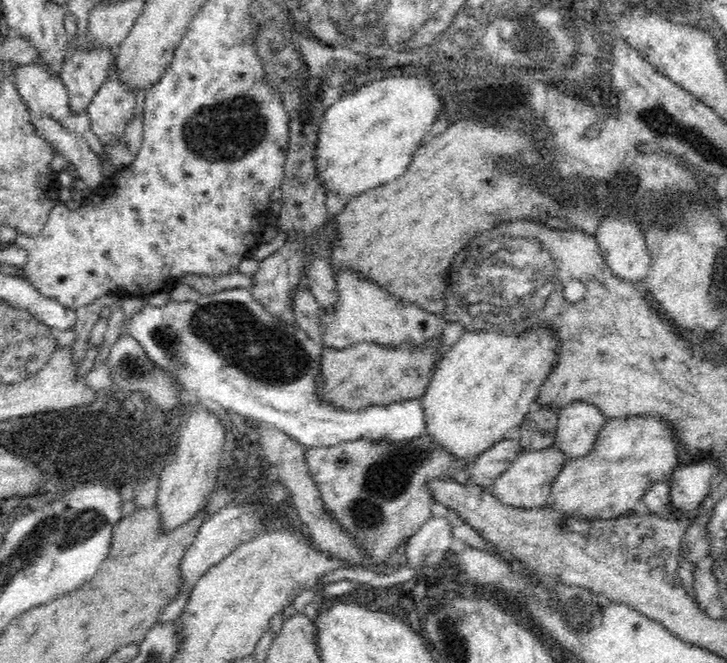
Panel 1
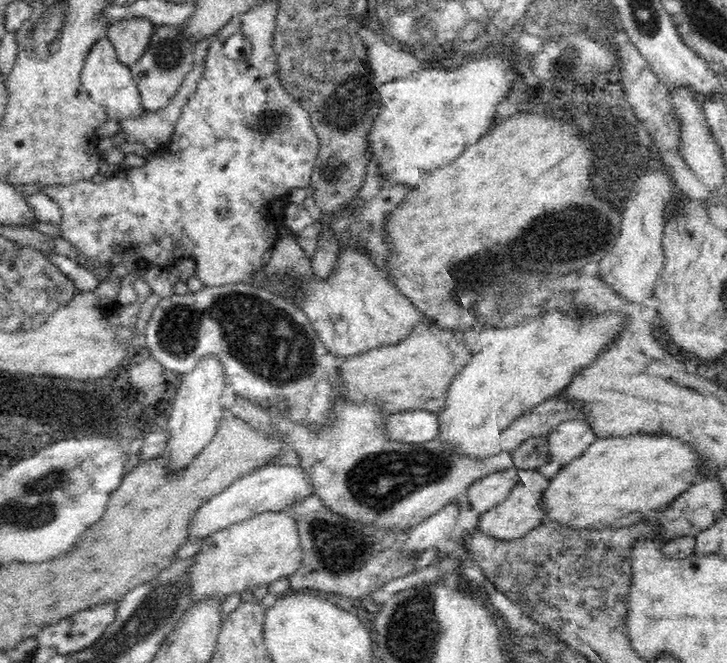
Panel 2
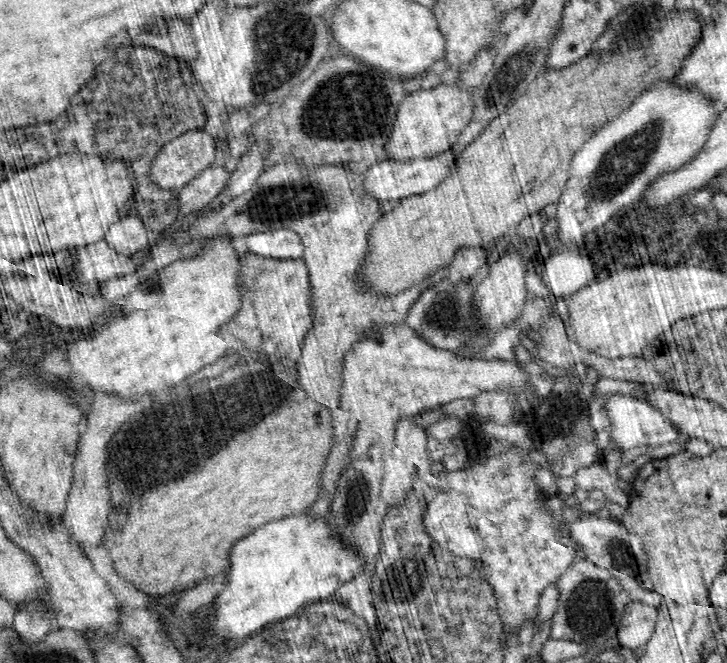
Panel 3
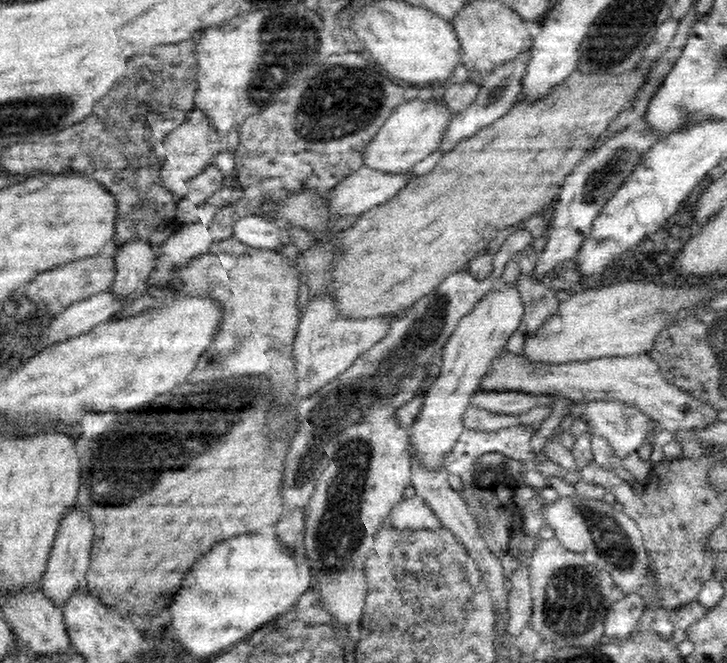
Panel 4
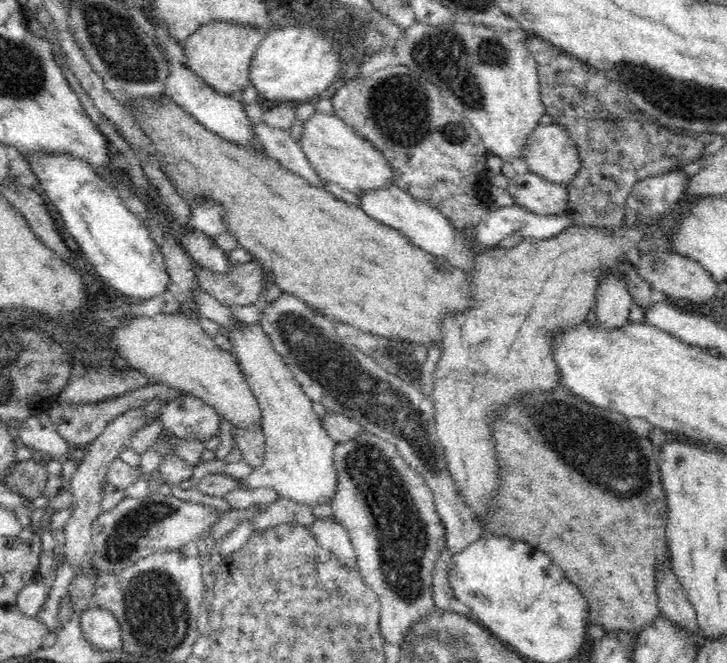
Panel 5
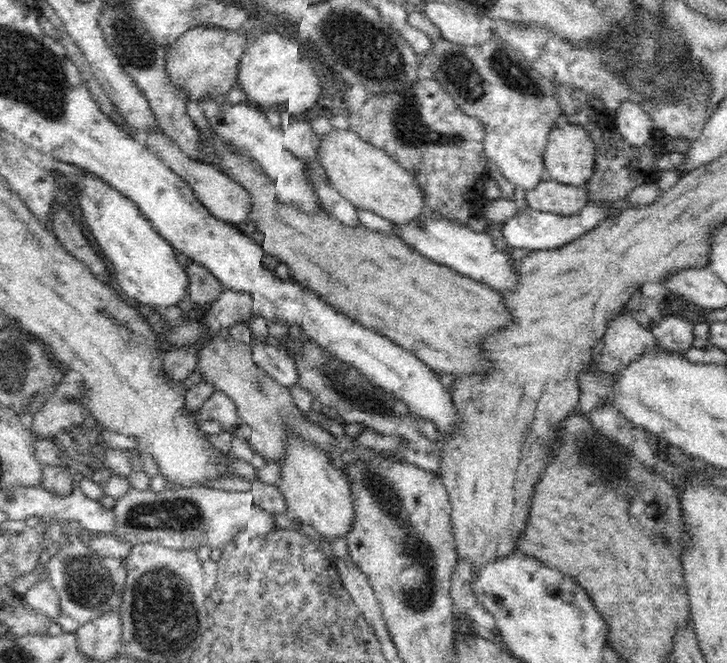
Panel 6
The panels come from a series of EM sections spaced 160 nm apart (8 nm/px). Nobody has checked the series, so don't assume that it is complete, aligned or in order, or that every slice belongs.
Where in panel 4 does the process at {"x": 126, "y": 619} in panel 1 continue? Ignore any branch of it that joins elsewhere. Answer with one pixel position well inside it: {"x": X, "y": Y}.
{"x": 397, "y": 252}

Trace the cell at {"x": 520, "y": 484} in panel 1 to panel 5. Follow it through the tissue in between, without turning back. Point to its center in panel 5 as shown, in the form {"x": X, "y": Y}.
{"x": 550, "y": 153}

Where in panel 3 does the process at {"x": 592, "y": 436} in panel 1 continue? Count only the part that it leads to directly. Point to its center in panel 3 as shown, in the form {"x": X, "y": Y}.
{"x": 128, "y": 236}

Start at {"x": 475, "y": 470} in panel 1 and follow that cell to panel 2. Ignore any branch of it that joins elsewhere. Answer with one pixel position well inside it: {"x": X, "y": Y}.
{"x": 490, "y": 491}

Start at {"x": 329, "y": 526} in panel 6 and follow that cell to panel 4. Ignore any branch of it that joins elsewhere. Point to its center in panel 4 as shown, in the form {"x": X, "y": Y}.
{"x": 482, "y": 336}

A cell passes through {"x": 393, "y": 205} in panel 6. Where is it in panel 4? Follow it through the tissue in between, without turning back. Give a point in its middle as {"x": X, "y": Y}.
{"x": 414, "y": 131}

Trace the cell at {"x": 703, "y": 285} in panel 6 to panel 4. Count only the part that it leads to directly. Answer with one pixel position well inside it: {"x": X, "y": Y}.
{"x": 63, "y": 287}

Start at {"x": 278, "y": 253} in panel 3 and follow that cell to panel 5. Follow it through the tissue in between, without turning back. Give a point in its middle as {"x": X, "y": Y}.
{"x": 499, "y": 223}

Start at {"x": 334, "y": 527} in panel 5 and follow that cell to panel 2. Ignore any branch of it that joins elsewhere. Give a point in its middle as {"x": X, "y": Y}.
{"x": 216, "y": 193}

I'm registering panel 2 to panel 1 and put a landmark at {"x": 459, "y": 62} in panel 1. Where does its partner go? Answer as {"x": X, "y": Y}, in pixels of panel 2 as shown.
{"x": 494, "y": 72}

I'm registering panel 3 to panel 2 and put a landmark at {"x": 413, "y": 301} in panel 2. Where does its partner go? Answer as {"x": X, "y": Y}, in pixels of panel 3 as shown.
{"x": 311, "y": 368}

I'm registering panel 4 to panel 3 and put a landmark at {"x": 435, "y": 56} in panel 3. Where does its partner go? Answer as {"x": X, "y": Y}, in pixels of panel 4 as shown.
{"x": 442, "y": 54}

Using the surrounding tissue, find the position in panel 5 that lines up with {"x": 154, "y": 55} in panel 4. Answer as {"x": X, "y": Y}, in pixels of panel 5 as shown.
{"x": 569, "y": 62}

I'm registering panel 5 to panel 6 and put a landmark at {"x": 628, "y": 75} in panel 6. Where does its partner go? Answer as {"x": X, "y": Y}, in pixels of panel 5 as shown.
{"x": 629, "y": 67}

